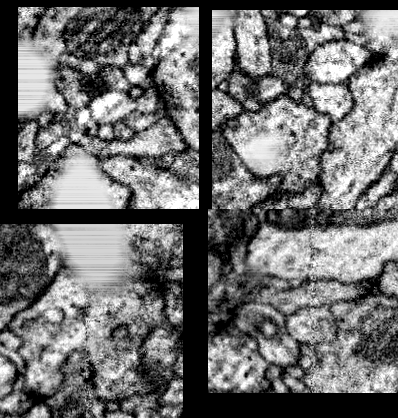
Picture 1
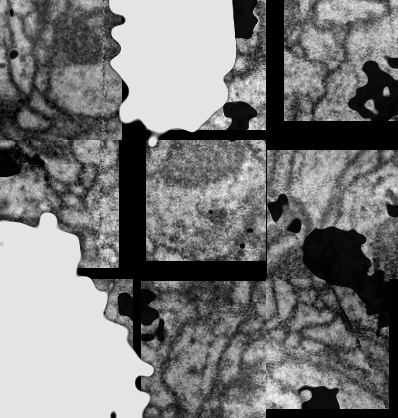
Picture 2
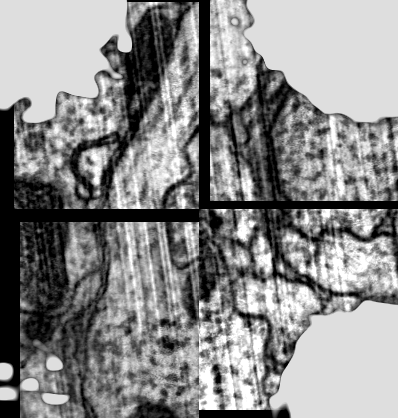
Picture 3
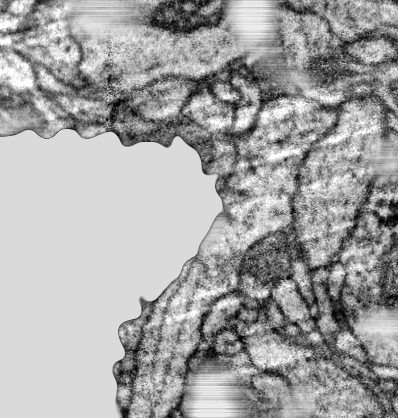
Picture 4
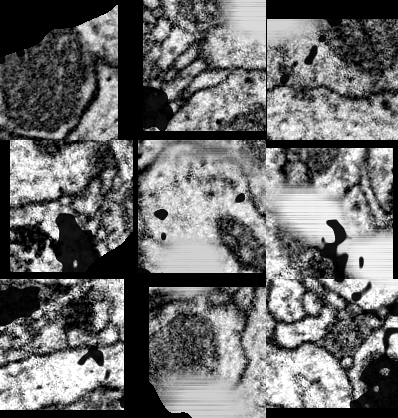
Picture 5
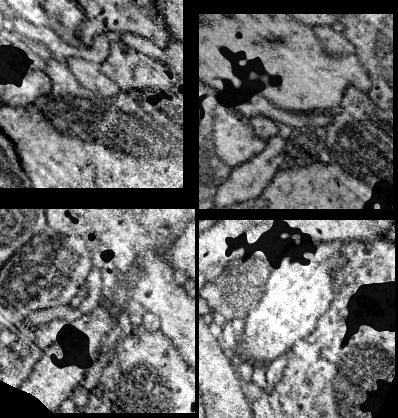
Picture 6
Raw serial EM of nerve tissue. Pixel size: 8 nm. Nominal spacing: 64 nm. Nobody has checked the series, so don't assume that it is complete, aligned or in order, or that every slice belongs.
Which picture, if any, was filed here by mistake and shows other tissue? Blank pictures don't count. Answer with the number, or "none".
3

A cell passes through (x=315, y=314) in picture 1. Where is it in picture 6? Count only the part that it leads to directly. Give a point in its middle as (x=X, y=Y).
(x=88, y=74)

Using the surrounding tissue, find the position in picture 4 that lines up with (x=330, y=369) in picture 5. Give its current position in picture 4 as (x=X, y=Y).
(x=291, y=109)

